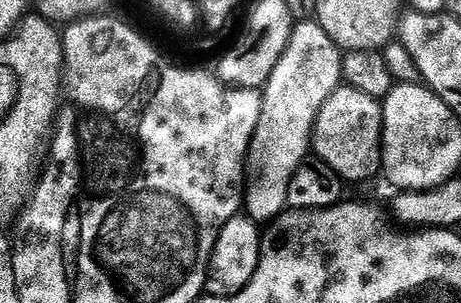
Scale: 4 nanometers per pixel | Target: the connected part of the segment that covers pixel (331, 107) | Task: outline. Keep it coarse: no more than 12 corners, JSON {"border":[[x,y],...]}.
{"border":[[339,87],[323,103],[312,152],[341,180],[381,168],[382,102]]}

